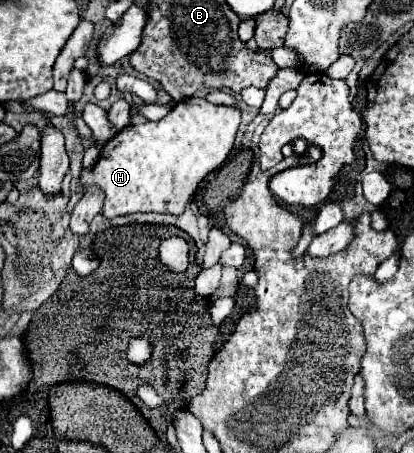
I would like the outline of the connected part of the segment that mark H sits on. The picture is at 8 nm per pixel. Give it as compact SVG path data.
M188 97L174 105L174 109L162 117L160 121L128 125L124 131L118 131L100 151L100 159L92 169L82 169L78 177L78 187L84 189L88 185L96 185L104 191L104 207L102 217L114 219L118 215L128 213L172 213L182 215L198 191L200 181L212 173L216 167L224 163L230 149L234 147L236 133L240 125L240 109L224 107L208 103L204 97Z

